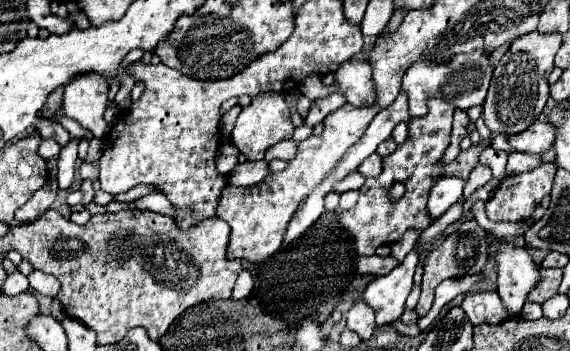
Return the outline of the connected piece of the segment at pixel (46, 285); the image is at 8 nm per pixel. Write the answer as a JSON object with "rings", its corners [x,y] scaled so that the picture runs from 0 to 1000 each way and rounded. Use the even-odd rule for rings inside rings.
{"rings":[[[60,769],[60,775],[49,786],[49,798],[53,798],[53,821],[63,826],[67,838],[98,849],[102,832],[105,832],[105,809],[102,809],[98,786],[88,786],[88,781],[77,781],[77,775]]]}

